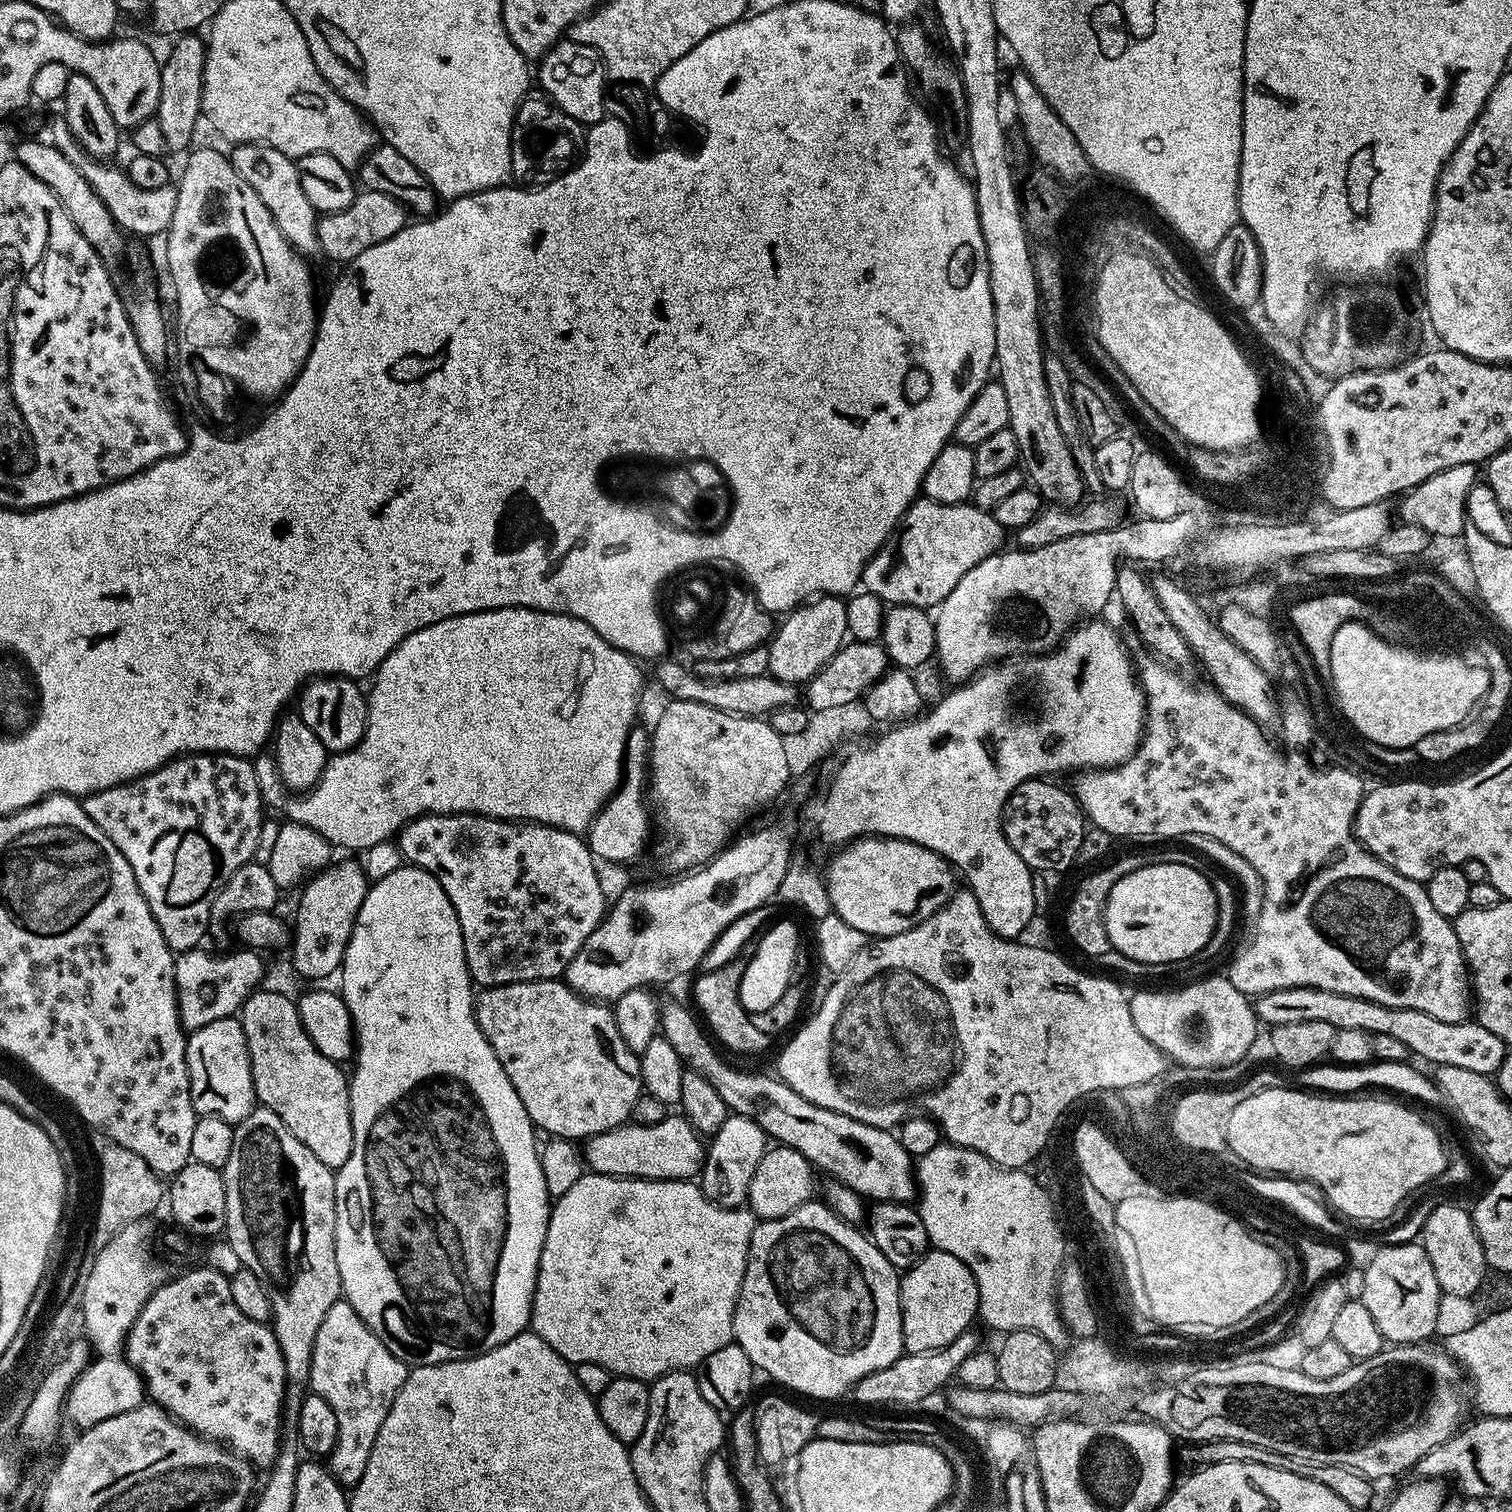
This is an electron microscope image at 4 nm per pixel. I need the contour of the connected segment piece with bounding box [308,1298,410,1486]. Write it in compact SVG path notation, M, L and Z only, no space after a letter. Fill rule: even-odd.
M338 1299L330 1310L326 1310L326 1318L322 1318L322 1326L318 1326L318 1334L314 1338L308 1384L315 1395L326 1398L326 1403L338 1417L338 1442L330 1457L330 1471L341 1484L355 1486L362 1474L366 1474L366 1462L370 1458L370 1450L374 1450L374 1438L378 1438L378 1430L382 1430L382 1422L386 1422L386 1414L390 1414L390 1406L394 1406L394 1398L398 1398L398 1390L402 1390L409 1371L409 1365L386 1350L382 1338L378 1338L374 1330L362 1322L362 1318L358 1318L354 1306L350 1306L347 1300Z

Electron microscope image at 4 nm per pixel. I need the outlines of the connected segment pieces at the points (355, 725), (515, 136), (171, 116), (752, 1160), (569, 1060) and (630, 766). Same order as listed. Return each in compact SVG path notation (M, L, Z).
M318 676L307 681L298 693L298 715L330 754L350 750L358 746L364 737L368 721L368 697L365 689L360 689L356 684L359 683L347 676Z
M539 99L521 100L512 124L512 174L524 186L539 186L557 180L577 163L586 139L585 125L570 118L570 114L557 108L551 100Z
M181 34L175 37L168 57L163 57L161 70L161 93L154 118L162 130L165 149L169 153L183 153L193 143L196 123L202 120L202 90L204 89L204 63L208 53L205 41L196 34Z
M730 1114L722 1122L716 1133L710 1136L704 1153L704 1164L700 1167L698 1183L706 1198L713 1200L723 1208L739 1208L748 1199L750 1178L758 1170L765 1152L770 1147L768 1135L754 1122L745 1116Z
M563 979L531 980L485 988L475 997L476 1021L494 1046L506 1078L518 1090L533 1125L552 1138L583 1142L606 1130L629 1123L634 1102L642 1094L640 1057L618 1034L615 1011L607 1003L581 996Z
M640 726L633 727L624 751L624 770L620 787L609 798L604 809L592 819L592 825L588 828L586 843L592 849L592 855L601 861L613 860L616 864L624 864L627 860L638 859L644 852L644 843L648 840L648 816L650 820L650 808L646 803L646 781L650 776L649 743L649 733L645 729L643 732Z

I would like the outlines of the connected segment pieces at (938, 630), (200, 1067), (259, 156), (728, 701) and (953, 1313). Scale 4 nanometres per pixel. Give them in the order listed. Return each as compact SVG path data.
M1113 530L1062 538L1036 548L1002 550L968 570L937 607L934 616L936 660L943 672L960 684L980 668L1013 656L1039 655L1055 649L1082 619L1097 615L1113 599L1118 557Z
M227 1016L218 1022L210 1022L210 1026L195 1029L188 1036L186 1066L190 1074L190 1098L197 1117L222 1118L227 1124L235 1126L241 1120L246 1119L252 1113L252 1109L257 1107L258 1101L254 1090L254 1078L250 1070L250 1054L246 1046L246 1034L242 1030L239 1019Z
M238 144L231 149L230 159L234 170L262 198L266 210L274 218L278 230L290 241L293 248L305 257L312 258L317 255L320 240L316 237L316 221L318 213L310 201L306 199L306 193L302 191L302 182L296 169L296 160L291 156L282 154L282 150L274 150L269 144Z
M664 658L656 668L656 680L674 700L689 700L702 702L706 706L714 706L714 710L722 710L726 714L735 716L767 717L768 713L782 706L796 704L801 699L799 687L790 682L782 682L773 676L759 676L758 678L726 678L725 680L711 680L702 678L687 663L679 664L676 660Z
M929 1250L921 1256L918 1263L907 1269L900 1278L900 1313L902 1314L902 1338L904 1352L933 1352L942 1346L950 1346L958 1334L973 1327L972 1319L978 1316L980 1299L974 1274L954 1254L939 1250Z

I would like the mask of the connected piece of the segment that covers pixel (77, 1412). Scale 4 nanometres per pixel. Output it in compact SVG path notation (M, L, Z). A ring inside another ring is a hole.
M102 1356L86 1365L79 1378L73 1382L64 1402L64 1416L76 1430L83 1430L92 1428L98 1422L106 1422L106 1418L126 1414L126 1410L134 1410L145 1400L144 1380L138 1370L134 1370L134 1366L120 1356Z

